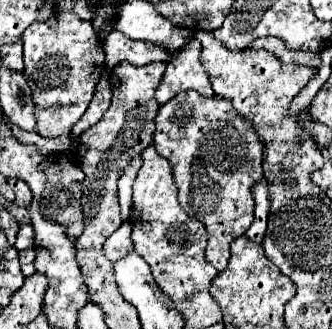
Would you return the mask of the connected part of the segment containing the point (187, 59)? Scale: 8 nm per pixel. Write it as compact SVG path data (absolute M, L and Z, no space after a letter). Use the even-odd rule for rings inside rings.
M191 40L187 50L183 50L179 58L173 58L167 64L155 98L157 102L169 102L179 92L193 88L203 96L215 96L215 92L211 90L209 76L201 64L201 44L197 40Z

